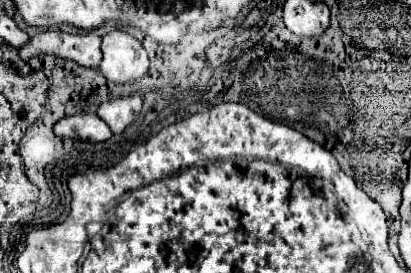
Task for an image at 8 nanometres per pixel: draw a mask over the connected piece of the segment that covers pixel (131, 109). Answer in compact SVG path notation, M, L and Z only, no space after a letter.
M140 96L114 98L98 108L98 116L108 124L112 134L122 134L138 118L140 108L142 108Z

